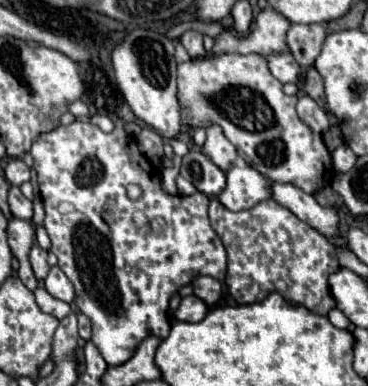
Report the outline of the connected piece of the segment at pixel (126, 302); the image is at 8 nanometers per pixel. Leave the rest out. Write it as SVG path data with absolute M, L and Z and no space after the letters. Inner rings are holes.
M119 118L111 132L79 120L69 126L59 126L33 142L31 156L45 206L45 230L51 238L51 252L59 258L59 268L75 286L75 304L93 322L91 340L107 364L123 364L129 360L133 348L151 332L169 332L169 298L181 286L201 274L217 280L225 278L227 258L207 218L209 198L201 192L191 196L165 194L161 190L161 172L139 152L135 138L125 130L123 118ZM129 184L137 184L143 190L141 198L131 200L127 196ZM109 200L115 200L113 216L103 212Z

